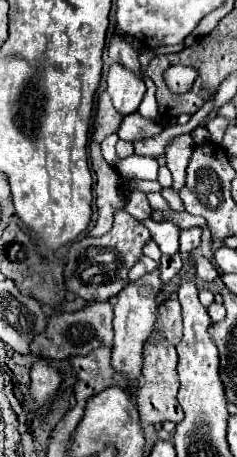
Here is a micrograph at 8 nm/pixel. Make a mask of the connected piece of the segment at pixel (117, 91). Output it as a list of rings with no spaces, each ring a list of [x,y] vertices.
[[[112,64],[108,72],[108,94],[112,96],[114,108],[126,116],[138,110],[146,94],[146,84],[122,64]]]

